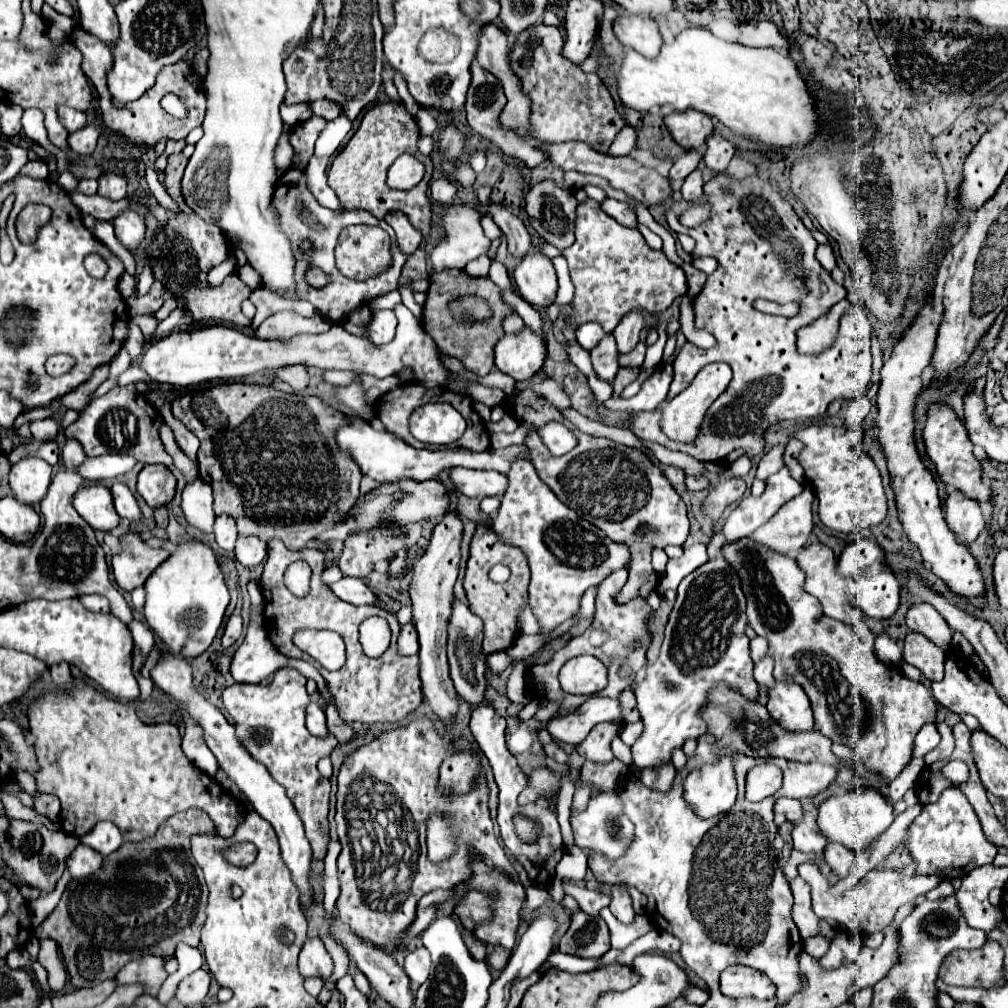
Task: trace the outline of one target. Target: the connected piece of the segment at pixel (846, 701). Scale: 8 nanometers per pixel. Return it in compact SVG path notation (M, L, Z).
M737 540L733 544L727 544L723 548L723 556L741 578L741 586L747 596L749 626L769 642L769 654L775 662L773 676L781 682L795 682L805 690L813 706L817 730L823 736L849 746L867 770L881 774L885 782L893 782L911 760L913 740L921 726L935 722L937 704L931 690L923 682L909 680L901 670L893 670L895 666L887 666L885 662L881 662L873 648L875 636L865 624L851 626L827 618L821 610L819 600L803 590L805 572L793 558L787 558L751 540Z

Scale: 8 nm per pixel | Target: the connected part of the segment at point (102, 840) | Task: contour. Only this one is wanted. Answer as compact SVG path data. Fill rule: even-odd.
M99 822L99 824L95 824L95 828L91 832L87 832L85 836L81 836L79 840L81 840L81 844L91 846L93 850L101 852L103 856L115 852L123 844L119 828L113 822Z

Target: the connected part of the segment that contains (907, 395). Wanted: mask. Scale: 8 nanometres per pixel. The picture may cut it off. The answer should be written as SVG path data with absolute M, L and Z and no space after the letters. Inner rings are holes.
M933 296L913 322L913 326L903 334L903 338L895 344L891 358L885 362L881 370L881 386L877 394L877 430L879 430L879 444L883 446L887 468L891 474L891 488L895 492L899 520L903 524L903 532L907 538L919 548L923 562L931 564L931 570L935 576L939 576L947 588L965 598L969 604L983 608L987 604L985 598L985 580L981 576L981 570L975 562L975 558L969 554L965 546L961 546L951 530L947 528L947 522L943 518L937 484L931 474L931 470L923 464L917 446L915 446L915 402L919 392L923 390L921 374L925 366L931 362L931 354L935 350L935 334L939 326L941 312L933 310Z

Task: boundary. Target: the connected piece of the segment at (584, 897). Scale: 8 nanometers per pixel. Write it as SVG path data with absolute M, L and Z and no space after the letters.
M564 883L563 888L566 895L573 896L577 900L584 912L595 918L599 917L601 908L610 904L611 901L609 895L599 891L588 890L569 883Z

